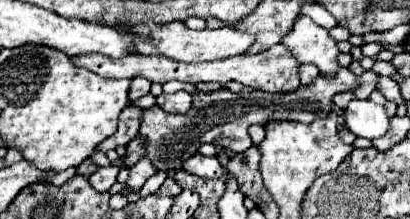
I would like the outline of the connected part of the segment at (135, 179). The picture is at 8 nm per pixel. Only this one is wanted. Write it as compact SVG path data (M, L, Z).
M148 157L140 159L134 167L130 167L130 177L128 177L128 181L126 181L126 189L128 189L128 191L140 191L142 185L146 183L146 179L152 177L154 173L156 173L156 169L154 169L154 165L150 163L150 159L148 159Z

